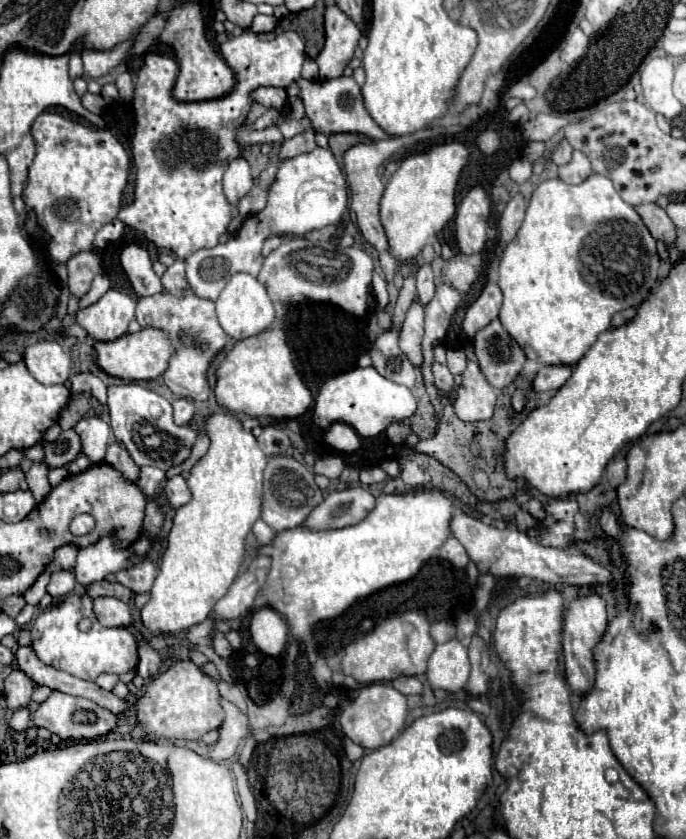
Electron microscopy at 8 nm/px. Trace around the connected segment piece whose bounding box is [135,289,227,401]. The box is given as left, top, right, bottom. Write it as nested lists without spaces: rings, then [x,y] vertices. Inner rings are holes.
[[[191,289],[185,291],[183,299],[177,299],[173,295],[151,295],[151,297],[141,297],[137,301],[137,311],[135,319],[139,321],[141,327],[157,327],[169,333],[171,343],[175,345],[175,355],[169,361],[167,371],[163,373],[165,385],[179,397],[187,397],[193,401],[205,401],[211,393],[207,385],[207,367],[211,359],[225,347],[227,335],[217,323],[215,317],[215,303],[207,299],[199,299]]]

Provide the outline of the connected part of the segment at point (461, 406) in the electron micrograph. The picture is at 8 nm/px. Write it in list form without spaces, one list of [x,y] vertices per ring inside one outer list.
[[[475,361],[467,363],[463,371],[463,383],[457,389],[455,413],[461,421],[483,421],[491,419],[495,407],[495,389],[489,385]]]

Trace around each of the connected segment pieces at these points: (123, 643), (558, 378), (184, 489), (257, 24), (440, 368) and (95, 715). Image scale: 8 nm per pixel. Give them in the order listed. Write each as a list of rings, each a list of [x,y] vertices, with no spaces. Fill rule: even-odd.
[[[69,595],[63,599],[61,605],[51,607],[43,611],[31,625],[33,633],[33,649],[39,655],[39,659],[51,667],[57,667],[73,677],[95,681],[101,673],[127,673],[137,667],[137,641],[125,627],[103,627],[95,613],[93,613],[93,601],[89,595]],[[81,617],[89,617],[93,627],[87,633],[81,633],[77,629],[77,623]]]
[[[553,365],[553,367],[543,367],[537,377],[531,383],[531,389],[537,393],[559,389],[571,375],[571,367],[565,365]]]
[[[181,475],[167,479],[163,493],[165,493],[167,501],[171,503],[171,507],[175,507],[175,509],[177,509],[177,507],[183,507],[183,505],[189,503],[189,499],[191,499],[189,485],[187,485],[187,481],[185,481]]]
[[[257,15],[257,17],[253,19],[251,29],[253,29],[255,33],[265,33],[265,31],[273,31],[275,25],[277,25],[277,19],[275,19],[275,17],[269,17],[269,15]]]
[[[435,361],[433,363],[433,377],[435,377],[435,385],[439,389],[449,391],[449,399],[455,399],[455,391],[451,391],[451,387],[453,387],[453,375],[447,369],[447,365],[441,365],[441,363]]]
[[[53,691],[49,695],[49,699],[45,699],[39,709],[33,713],[33,721],[37,727],[45,727],[51,733],[59,735],[61,739],[97,739],[109,731],[115,729],[117,725],[117,717],[111,711],[105,711],[103,707],[99,707],[97,703],[93,703],[91,699],[85,697],[73,697],[73,695],[65,695],[59,691]]]

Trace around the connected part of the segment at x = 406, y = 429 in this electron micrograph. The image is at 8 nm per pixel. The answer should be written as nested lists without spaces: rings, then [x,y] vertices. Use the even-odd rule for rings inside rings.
[[[401,421],[401,423],[391,423],[389,427],[387,427],[387,437],[389,437],[389,441],[391,443],[395,443],[395,445],[399,445],[399,443],[403,443],[405,439],[407,439],[407,435],[411,433],[411,425],[407,423],[407,421]]]

